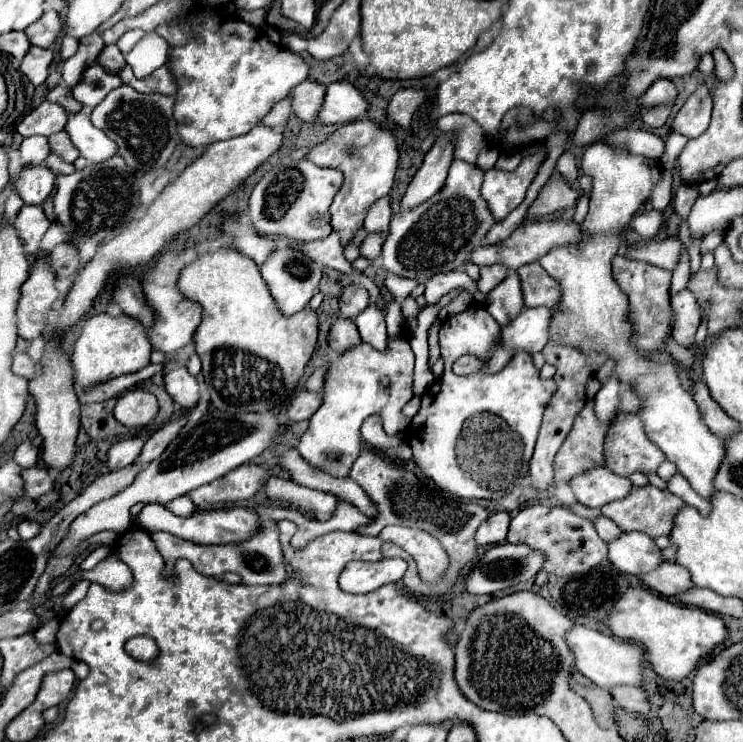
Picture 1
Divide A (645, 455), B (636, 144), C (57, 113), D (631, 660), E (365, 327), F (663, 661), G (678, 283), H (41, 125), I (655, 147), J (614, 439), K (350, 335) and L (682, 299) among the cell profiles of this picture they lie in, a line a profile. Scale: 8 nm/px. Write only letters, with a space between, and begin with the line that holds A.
A J
B I
C H
D
E
F
G
K
L

